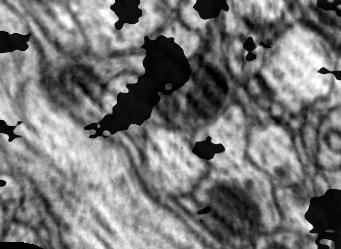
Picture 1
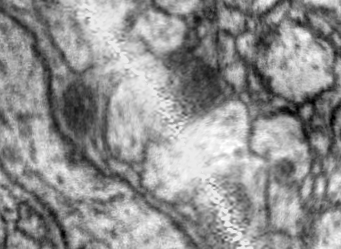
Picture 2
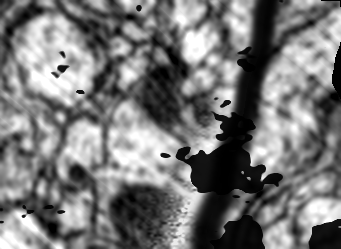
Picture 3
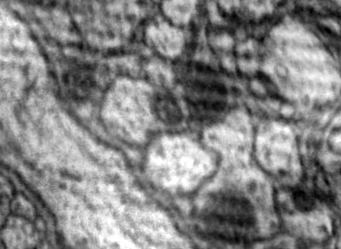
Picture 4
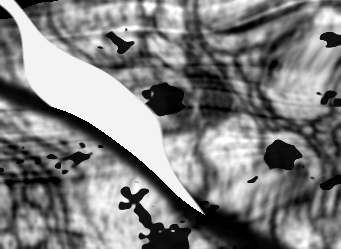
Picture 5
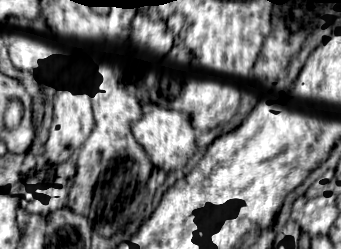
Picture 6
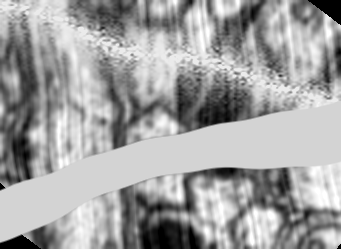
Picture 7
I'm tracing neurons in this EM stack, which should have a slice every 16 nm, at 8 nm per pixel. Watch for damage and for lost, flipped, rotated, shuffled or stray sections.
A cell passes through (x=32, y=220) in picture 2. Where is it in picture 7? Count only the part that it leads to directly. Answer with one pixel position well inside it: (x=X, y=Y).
(x=10, y=79)

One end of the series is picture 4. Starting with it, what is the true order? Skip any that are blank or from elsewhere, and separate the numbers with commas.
4, 6, 1, 7, 5, 2, 3

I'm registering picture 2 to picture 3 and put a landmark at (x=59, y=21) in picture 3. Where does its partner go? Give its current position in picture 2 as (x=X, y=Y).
(x=286, y=29)

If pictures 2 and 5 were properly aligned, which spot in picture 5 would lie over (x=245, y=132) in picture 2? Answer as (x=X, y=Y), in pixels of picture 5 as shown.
(x=259, y=141)

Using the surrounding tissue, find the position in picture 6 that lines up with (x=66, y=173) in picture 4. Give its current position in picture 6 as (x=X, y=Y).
(x=280, y=151)

